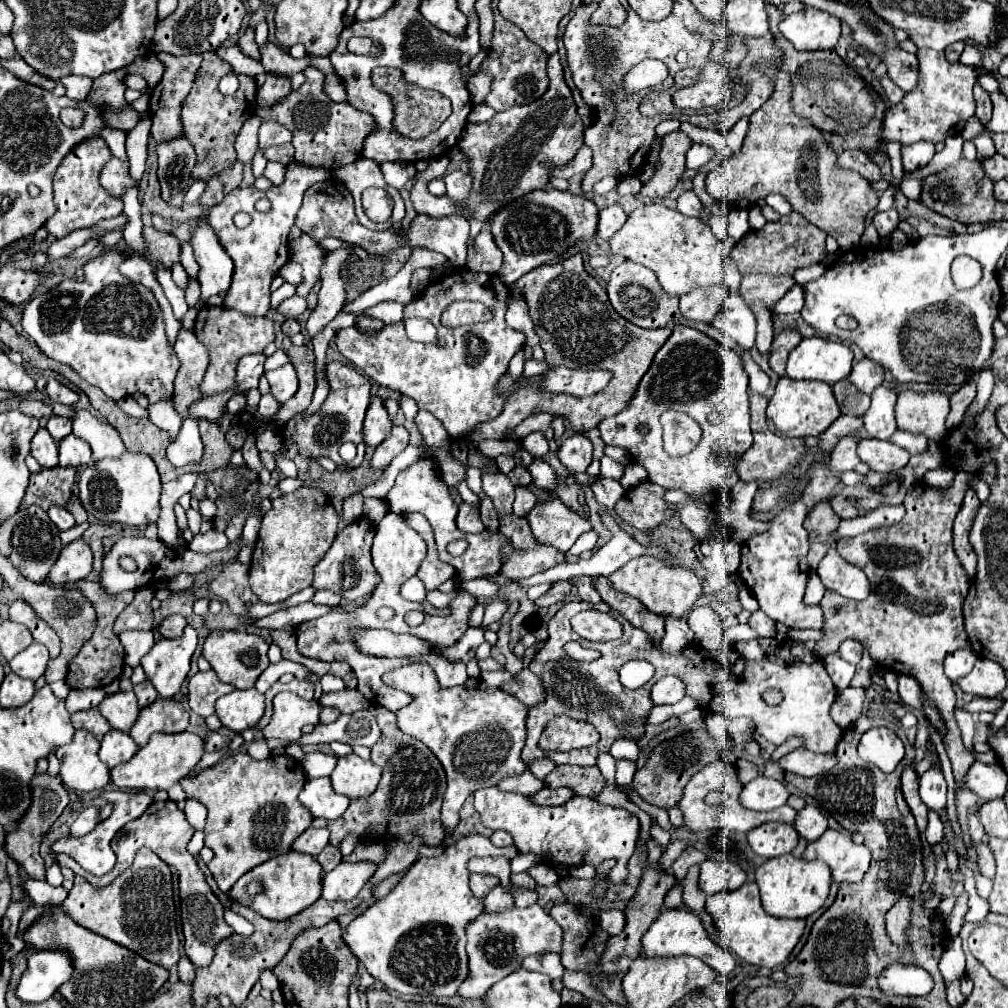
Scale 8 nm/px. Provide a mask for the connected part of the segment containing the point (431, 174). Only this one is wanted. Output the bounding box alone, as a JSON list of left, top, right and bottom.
[411,53,583,223]

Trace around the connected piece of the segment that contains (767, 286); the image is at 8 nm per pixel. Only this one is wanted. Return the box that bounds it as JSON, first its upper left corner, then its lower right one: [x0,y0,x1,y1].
[739,273,795,319]

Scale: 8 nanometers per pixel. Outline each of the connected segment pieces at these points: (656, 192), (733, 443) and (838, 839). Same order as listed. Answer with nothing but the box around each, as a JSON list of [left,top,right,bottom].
[[640,129,691,199],[597,325,753,495],[803,829,871,883]]

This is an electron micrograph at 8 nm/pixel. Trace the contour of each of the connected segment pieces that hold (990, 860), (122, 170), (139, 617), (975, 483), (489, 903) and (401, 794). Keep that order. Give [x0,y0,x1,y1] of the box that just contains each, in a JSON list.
[[976,842,996,879],[99,157,139,197],[113,587,153,635],[969,477,989,503],[483,885,513,913],[313,705,445,847]]

